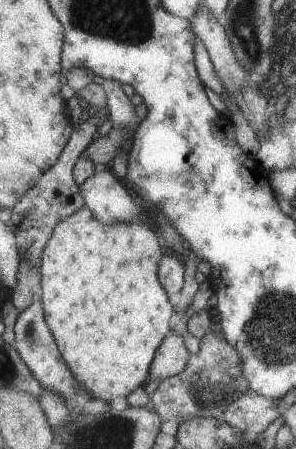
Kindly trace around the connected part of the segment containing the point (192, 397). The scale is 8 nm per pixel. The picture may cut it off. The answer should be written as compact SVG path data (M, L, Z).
M211 330L203 339L201 354L193 355L181 374L163 381L160 389L152 396L152 408L161 415L163 422L177 420L184 423L199 417L220 418L232 402L251 392L241 354L222 332Z

